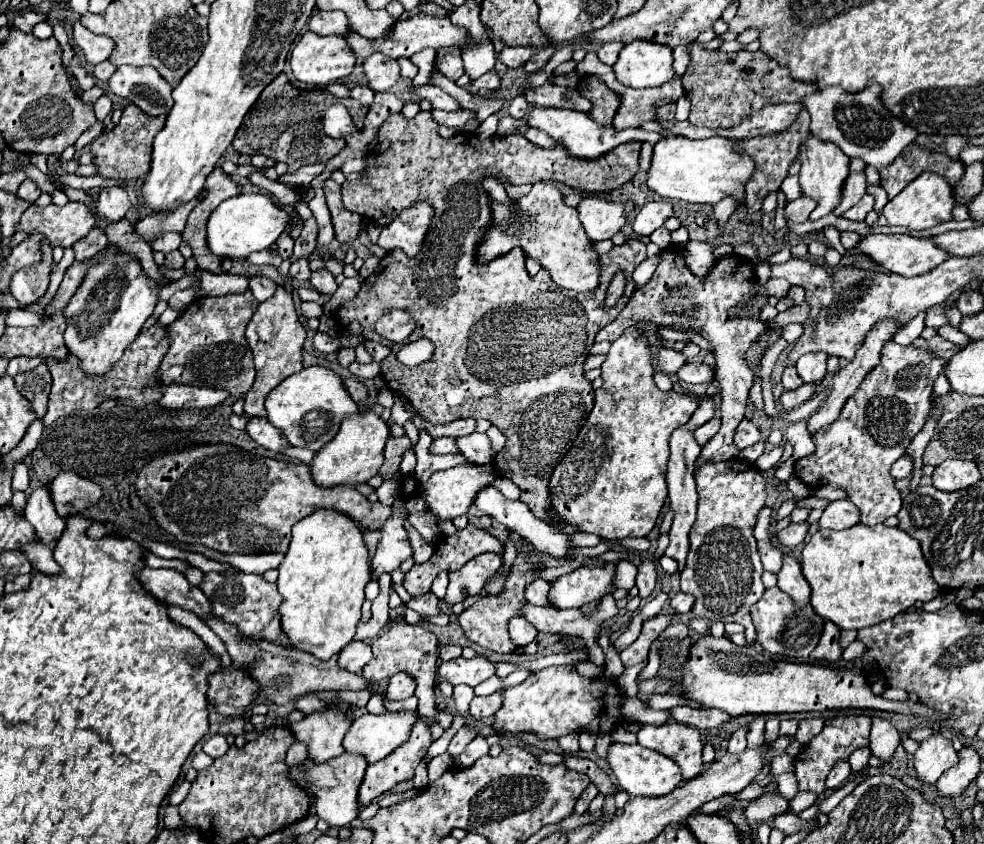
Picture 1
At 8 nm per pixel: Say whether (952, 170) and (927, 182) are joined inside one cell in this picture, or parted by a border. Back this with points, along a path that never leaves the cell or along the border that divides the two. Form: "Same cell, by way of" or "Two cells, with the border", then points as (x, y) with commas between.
Two cells, with the border (889, 199), (893, 199), (900, 191), (904, 190), (906, 185), (912, 183), (924, 171), (931, 171), (945, 177), (946, 181), (952, 186)

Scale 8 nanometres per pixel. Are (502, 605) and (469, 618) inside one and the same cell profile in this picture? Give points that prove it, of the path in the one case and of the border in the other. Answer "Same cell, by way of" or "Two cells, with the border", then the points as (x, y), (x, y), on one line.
Same cell, by way of (487, 615)

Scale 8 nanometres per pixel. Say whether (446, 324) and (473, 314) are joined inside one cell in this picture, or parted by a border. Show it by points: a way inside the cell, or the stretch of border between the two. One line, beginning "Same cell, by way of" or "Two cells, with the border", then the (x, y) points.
Same cell, by way of (460, 328)

